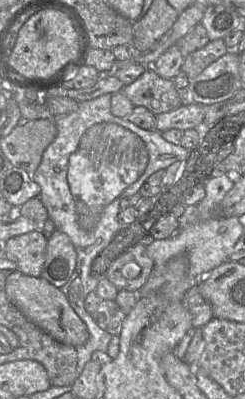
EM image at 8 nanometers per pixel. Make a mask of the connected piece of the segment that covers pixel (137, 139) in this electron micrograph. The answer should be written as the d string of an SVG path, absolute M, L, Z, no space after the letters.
M104 94L97 98L80 102L75 111L68 115L54 117L57 135L52 143L45 149L41 162L33 173L32 178L40 187L39 198L47 210L49 218L54 222L57 230L65 233L76 250L76 265L69 281L60 290L67 297L71 307L86 324L89 332L88 341L76 347L77 371L81 373L84 366L91 360L96 350L106 352L112 335L101 329L86 311L84 300L86 296L96 290L99 278L91 271L92 262L99 253L110 243L120 229L118 214L120 201L139 193L140 187L146 179L158 170L165 170L176 161L186 161L190 150L170 143L163 139L160 132L155 129L142 129L126 118L114 116L111 113L111 95Z

